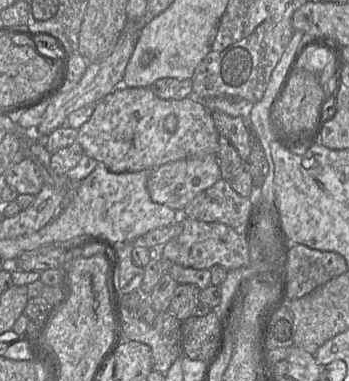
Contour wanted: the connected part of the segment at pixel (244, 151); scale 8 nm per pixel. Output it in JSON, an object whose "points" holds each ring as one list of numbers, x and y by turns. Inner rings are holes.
{"points":[[220,111,211,112,219,137,225,137,237,150,242,161,250,155,250,132,247,121,242,117,232,117]]}

